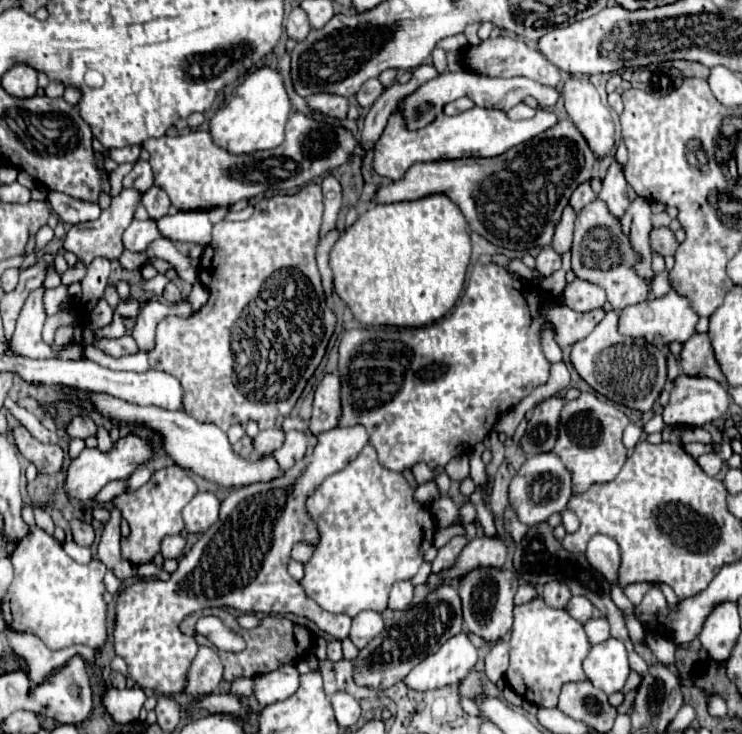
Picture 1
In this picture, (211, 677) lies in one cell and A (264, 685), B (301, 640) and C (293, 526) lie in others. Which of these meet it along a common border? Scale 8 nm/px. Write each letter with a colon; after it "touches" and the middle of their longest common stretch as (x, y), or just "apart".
A: apart
B: touches (221, 663)
C: touches (188, 670)

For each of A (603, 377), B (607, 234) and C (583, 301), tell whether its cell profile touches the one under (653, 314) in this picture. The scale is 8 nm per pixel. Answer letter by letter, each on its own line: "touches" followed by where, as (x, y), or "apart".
A: touches (635, 337)
B: touches (636, 303)
C: apart

